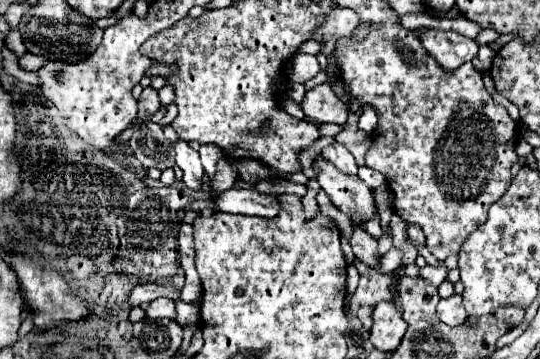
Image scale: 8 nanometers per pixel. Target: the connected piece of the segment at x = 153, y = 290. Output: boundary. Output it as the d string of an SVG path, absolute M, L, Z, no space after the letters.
M136 284L126 302L134 308L134 306L142 306L142 304L150 304L152 300L156 300L158 296L168 296L172 300L178 300L178 292L168 284L168 286L158 286L158 284Z

